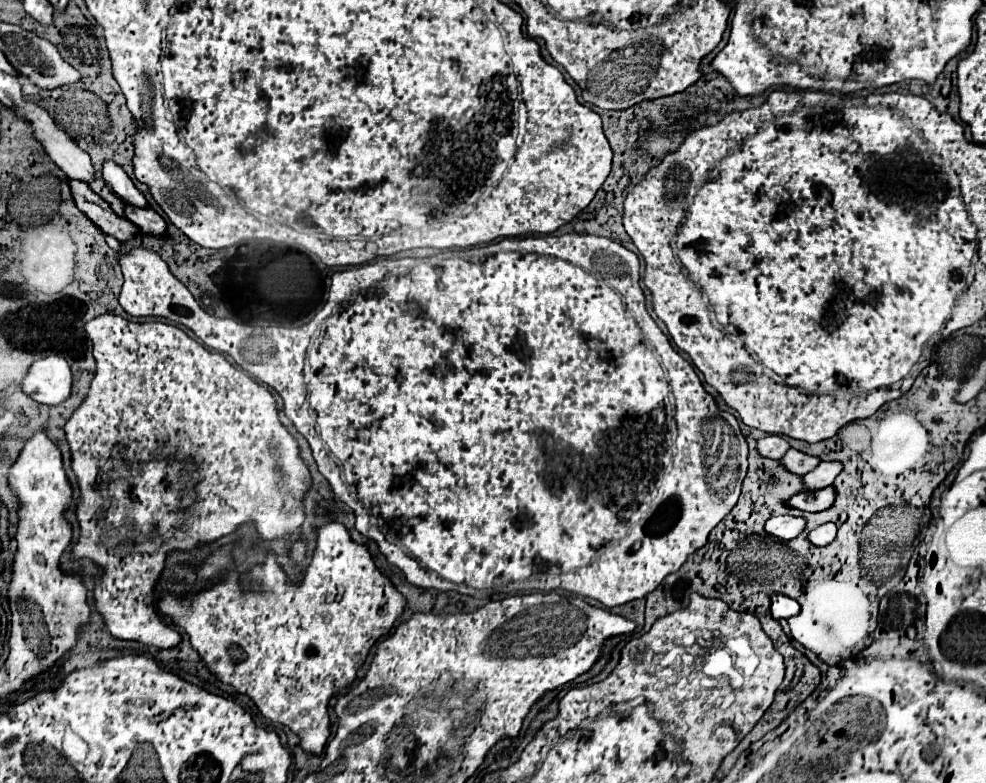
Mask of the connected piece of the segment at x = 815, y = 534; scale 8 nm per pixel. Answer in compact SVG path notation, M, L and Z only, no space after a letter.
M828 522L828 524L818 526L816 530L810 530L810 532L808 532L808 540L810 540L814 546L826 546L826 544L830 544L830 542L836 538L836 532L838 532L836 524Z

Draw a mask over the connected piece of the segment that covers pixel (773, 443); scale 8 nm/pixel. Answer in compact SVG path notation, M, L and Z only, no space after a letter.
M766 436L766 438L758 440L758 452L766 458L780 460L788 452L788 448L790 448L790 444L782 436Z

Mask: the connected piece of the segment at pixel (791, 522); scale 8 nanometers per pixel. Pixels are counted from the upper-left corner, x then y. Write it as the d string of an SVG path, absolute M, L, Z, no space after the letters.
M774 516L766 522L766 532L784 542L800 536L804 528L806 528L806 518L802 516Z

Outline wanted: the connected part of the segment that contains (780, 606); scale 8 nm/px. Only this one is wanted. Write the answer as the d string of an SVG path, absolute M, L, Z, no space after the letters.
M776 594L772 596L772 618L774 620L782 620L782 618L792 618L800 612L800 604L788 596Z

